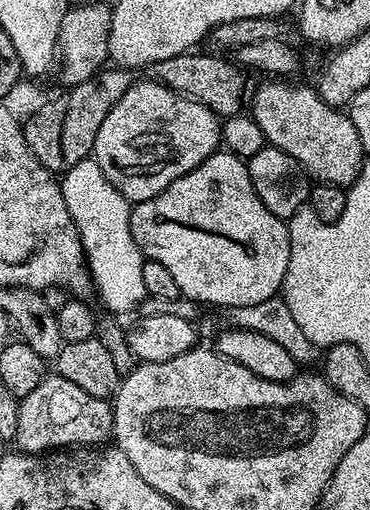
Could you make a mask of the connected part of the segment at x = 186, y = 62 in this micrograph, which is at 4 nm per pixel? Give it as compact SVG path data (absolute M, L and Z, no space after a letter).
M206 51L180 53L171 59L151 63L147 66L147 77L148 80L157 81L193 101L203 103L203 107L217 114L218 118L236 117L242 112L241 100L244 97L246 100L247 97L247 89L245 93L246 74L232 60L229 60L230 62L224 60L227 60L224 56Z

